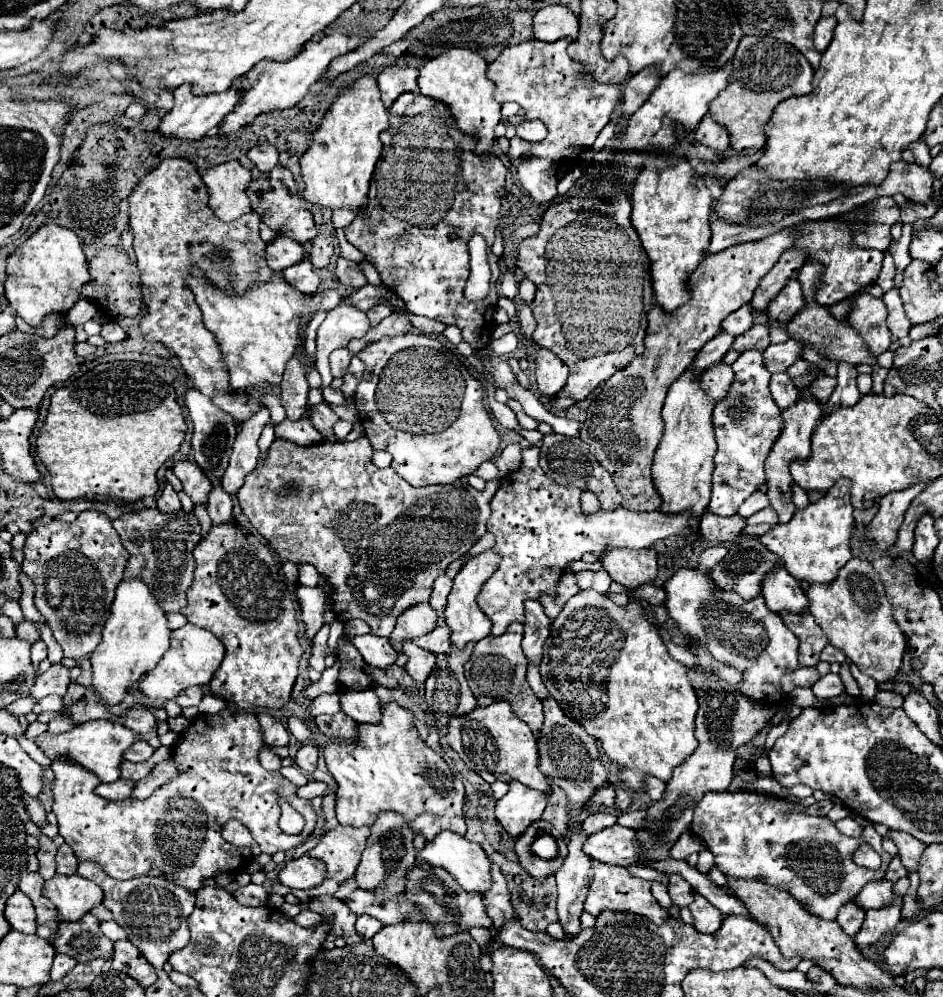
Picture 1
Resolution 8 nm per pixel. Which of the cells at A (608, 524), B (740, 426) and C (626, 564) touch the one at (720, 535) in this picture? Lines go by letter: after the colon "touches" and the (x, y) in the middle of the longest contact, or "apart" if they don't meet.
A: touches (700, 531)
B: touches (720, 515)
C: apart

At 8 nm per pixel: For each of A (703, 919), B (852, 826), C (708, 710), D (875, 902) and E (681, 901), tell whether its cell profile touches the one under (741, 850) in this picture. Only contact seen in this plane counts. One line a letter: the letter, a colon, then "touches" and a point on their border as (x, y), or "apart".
A: apart
B: touches (847, 834)
C: touches (700, 802)
D: touches (866, 885)
E: apart

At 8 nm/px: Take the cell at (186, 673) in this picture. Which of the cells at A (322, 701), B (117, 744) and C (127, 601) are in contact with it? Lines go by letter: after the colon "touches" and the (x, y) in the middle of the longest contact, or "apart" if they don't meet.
A: apart
B: apart
C: touches (160, 657)

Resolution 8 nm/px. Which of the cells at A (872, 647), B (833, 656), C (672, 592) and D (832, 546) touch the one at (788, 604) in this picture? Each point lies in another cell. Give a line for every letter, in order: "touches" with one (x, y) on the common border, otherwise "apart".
A: touches (808, 601)
B: apart
C: touches (767, 606)
D: touches (790, 574)

